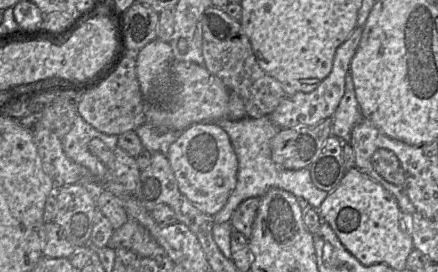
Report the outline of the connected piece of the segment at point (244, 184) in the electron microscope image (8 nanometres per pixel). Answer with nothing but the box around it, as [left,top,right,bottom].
[212,116,328,223]

